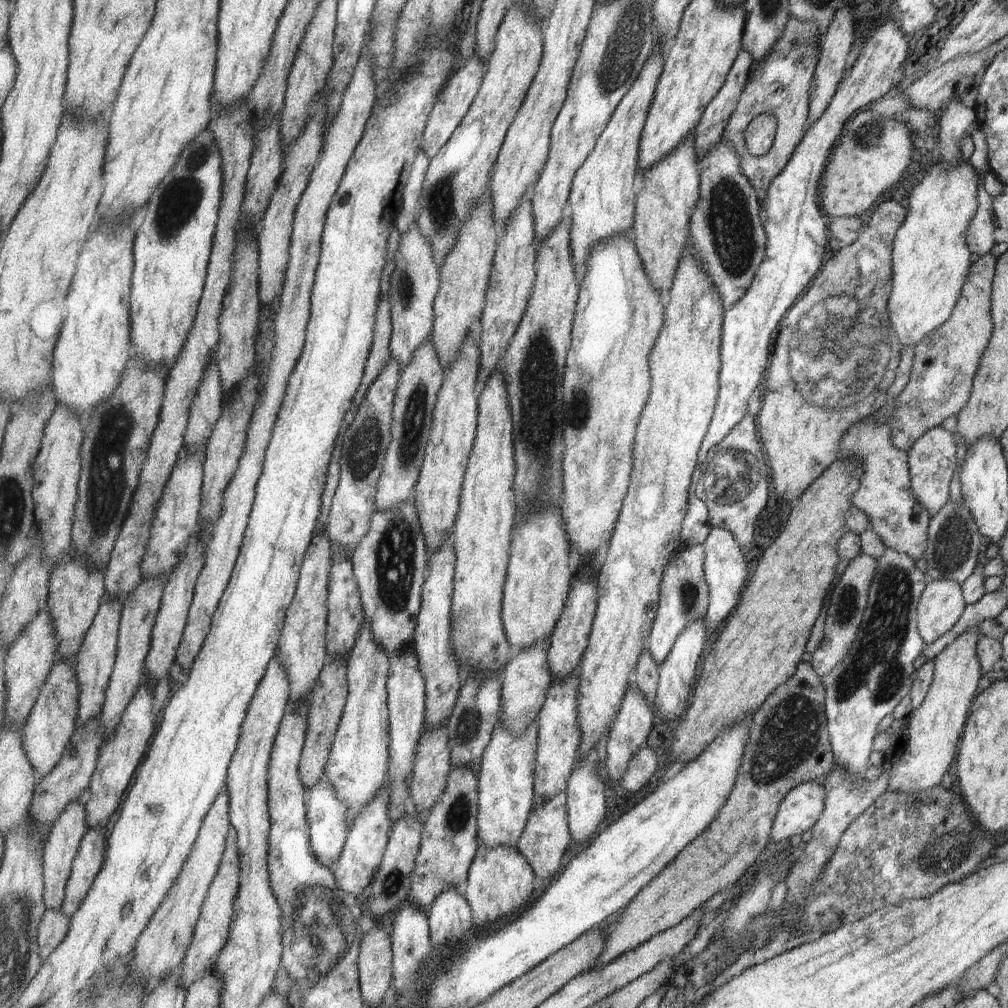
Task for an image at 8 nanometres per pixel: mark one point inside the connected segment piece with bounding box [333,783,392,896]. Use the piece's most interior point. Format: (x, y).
(362, 856)

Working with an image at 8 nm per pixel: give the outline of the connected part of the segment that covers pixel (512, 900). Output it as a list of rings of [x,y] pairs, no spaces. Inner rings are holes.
[[[517,847],[478,848],[466,883],[465,897],[474,912],[474,926],[489,926],[501,918],[513,916],[535,892],[535,873]]]

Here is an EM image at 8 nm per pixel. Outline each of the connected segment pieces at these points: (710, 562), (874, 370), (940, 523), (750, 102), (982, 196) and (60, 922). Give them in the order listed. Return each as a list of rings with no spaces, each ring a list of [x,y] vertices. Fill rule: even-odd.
[[[710,527],[710,532],[702,545],[705,549],[704,572],[706,584],[709,588],[709,604],[706,608],[704,622],[706,623],[706,629],[711,633],[711,630],[715,630],[727,618],[731,608],[737,604],[739,592],[741,592],[741,588],[745,584],[745,578],[747,578],[747,568],[745,568],[745,560],[743,560],[741,549],[731,533],[725,529]]]
[[[887,200],[873,210],[871,217],[869,218],[869,222],[867,222],[863,228],[861,228],[861,232],[859,232],[859,236],[850,244],[842,246],[838,251],[835,251],[835,256],[830,255],[826,257],[820,266],[821,270],[817,272],[817,275],[813,280],[811,280],[811,284],[809,284],[809,288],[799,296],[799,300],[795,300],[795,302],[785,311],[785,314],[781,317],[781,320],[778,324],[778,332],[775,340],[771,343],[771,353],[768,359],[768,371],[767,371],[767,380],[765,382],[765,388],[763,388],[763,394],[760,396],[760,410],[758,414],[755,415],[755,423],[757,424],[757,435],[761,438],[761,445],[764,451],[764,455],[766,456],[768,465],[768,472],[771,478],[771,484],[773,484],[774,493],[779,496],[779,498],[783,498],[783,500],[793,500],[797,499],[798,496],[836,459],[838,456],[840,441],[842,440],[842,436],[846,434],[846,432],[858,421],[863,421],[865,418],[869,418],[869,416],[873,415],[874,412],[881,408],[884,405],[885,400],[885,391],[891,383],[893,382],[893,377],[895,373],[893,372],[895,368],[897,368],[897,362],[899,362],[900,356],[900,344],[898,343],[898,338],[894,333],[894,328],[891,326],[888,320],[888,312],[886,311],[886,302],[888,299],[888,294],[891,288],[891,261],[890,254],[892,251],[892,240],[895,236],[895,231],[899,228],[899,225],[903,222],[904,216],[906,215],[906,207],[899,205],[898,202],[894,200]]]
[[[947,502],[928,519],[927,546],[923,556],[925,557],[925,570],[928,580],[947,579],[961,584],[966,576],[975,568],[975,562],[979,560],[978,546],[985,541],[978,531],[977,525],[961,502]]]
[[[789,16],[781,36],[771,47],[766,60],[749,74],[735,110],[731,113],[722,132],[721,140],[731,145],[741,158],[743,176],[750,181],[761,207],[764,206],[764,197],[770,182],[785,168],[792,152],[804,135],[808,107],[807,89],[819,54],[818,38],[815,24],[804,23]],[[763,113],[769,113],[775,117],[776,129],[769,150],[761,156],[754,157],[745,148],[743,131],[752,118]]]
[[[978,185],[977,191],[977,208],[975,209],[973,218],[967,225],[965,231],[965,244],[970,254],[983,256],[987,254],[993,245],[996,244],[993,239],[993,211],[992,211],[992,196],[984,189],[983,185]]]
[[[61,909],[46,911],[38,928],[38,943],[42,960],[54,954],[70,931],[70,918]]]

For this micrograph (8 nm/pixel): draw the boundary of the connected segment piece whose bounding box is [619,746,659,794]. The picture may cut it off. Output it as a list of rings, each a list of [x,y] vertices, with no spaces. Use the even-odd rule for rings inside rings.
[[[645,746],[635,755],[619,786],[625,786],[629,792],[635,794],[651,782],[657,770],[659,770],[659,758],[649,746]]]

